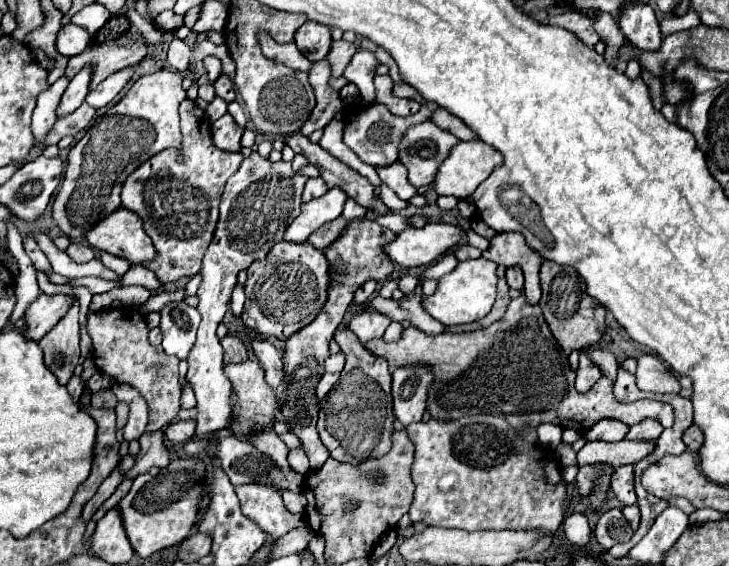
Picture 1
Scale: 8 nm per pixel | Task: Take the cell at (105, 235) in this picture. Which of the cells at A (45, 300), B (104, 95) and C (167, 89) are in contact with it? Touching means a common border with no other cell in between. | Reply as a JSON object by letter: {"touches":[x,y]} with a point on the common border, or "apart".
{"A":"apart","B":"apart","C":{"touches":[100,220]}}

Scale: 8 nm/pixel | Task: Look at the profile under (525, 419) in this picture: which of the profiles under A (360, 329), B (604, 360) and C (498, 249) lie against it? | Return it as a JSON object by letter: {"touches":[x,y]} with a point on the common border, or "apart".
{"A":{"touches":[372,338]},"B":{"touches":[608,378]},"C":{"touches":[526,298]}}

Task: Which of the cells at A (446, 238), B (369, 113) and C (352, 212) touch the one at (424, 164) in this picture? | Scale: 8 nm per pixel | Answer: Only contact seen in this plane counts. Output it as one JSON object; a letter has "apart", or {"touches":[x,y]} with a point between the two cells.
{"A":"apart","B":{"touches":[404,134]},"C":"apart"}

